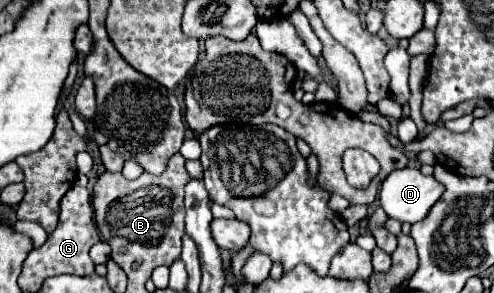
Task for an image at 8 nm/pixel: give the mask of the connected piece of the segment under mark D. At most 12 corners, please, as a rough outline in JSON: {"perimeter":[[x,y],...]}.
{"perimeter":[[403,167],[387,175],[379,207],[401,223],[421,221],[443,189]]}

